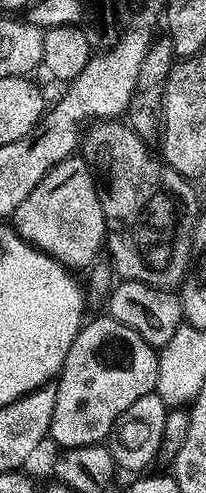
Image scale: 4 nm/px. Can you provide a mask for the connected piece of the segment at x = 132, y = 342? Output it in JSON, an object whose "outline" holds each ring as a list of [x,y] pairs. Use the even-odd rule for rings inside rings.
{"outline":[[[108,314],[82,323],[65,364],[56,377],[55,414],[49,436],[62,449],[102,443],[113,431],[115,422],[143,394],[157,386],[158,353],[131,326],[115,322]],[[90,323],[90,324],[89,324]]]}

